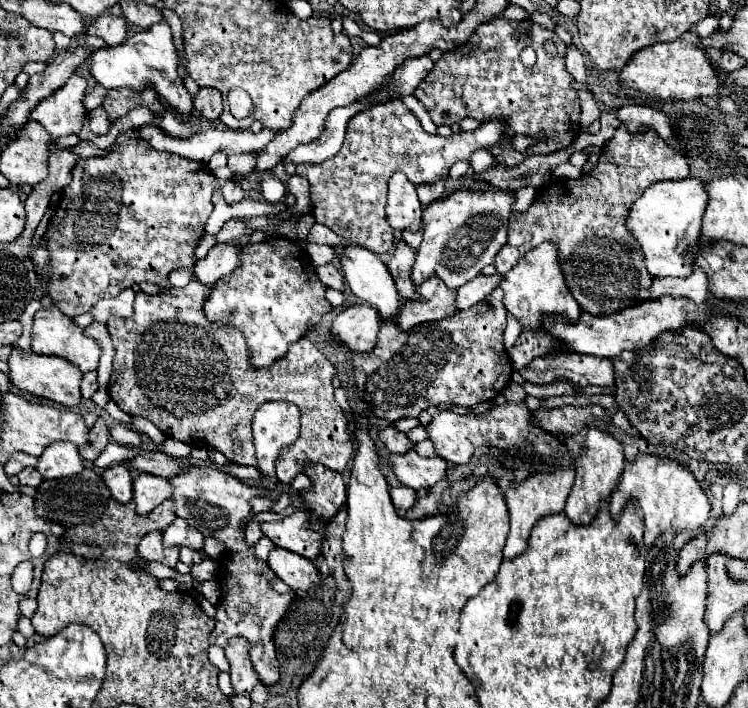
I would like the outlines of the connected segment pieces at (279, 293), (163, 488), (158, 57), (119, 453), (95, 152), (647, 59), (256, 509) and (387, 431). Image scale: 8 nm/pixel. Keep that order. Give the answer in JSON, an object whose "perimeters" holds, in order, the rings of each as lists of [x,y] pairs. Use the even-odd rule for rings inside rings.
{"perimeters":[[[[267,237],[255,245],[241,247],[241,265],[227,277],[221,277],[203,303],[207,321],[233,325],[245,335],[249,363],[269,367],[281,359],[291,343],[307,335],[307,323],[313,315],[325,315],[333,307],[325,299],[325,285],[317,279],[315,267],[305,249],[283,237]]],[[[137,475],[133,481],[133,503],[139,515],[149,513],[171,495],[169,481],[155,475]]],[[[161,21],[153,25],[147,31],[135,33],[129,37],[125,43],[117,47],[107,47],[107,49],[97,49],[91,53],[91,63],[89,63],[89,75],[103,85],[105,89],[133,89],[133,91],[143,91],[145,87],[151,87],[169,107],[177,111],[181,119],[191,117],[193,113],[193,97],[183,85],[183,79],[177,73],[177,51],[171,39],[171,31],[167,21]]],[[[111,441],[111,443],[103,449],[103,453],[99,455],[99,459],[93,461],[93,463],[95,463],[95,467],[99,467],[99,469],[107,469],[107,467],[113,465],[113,463],[123,463],[123,461],[127,461],[127,459],[133,459],[137,453],[139,453],[139,449],[129,449],[129,447],[123,447],[123,445],[119,445],[119,443]]],[[[81,141],[81,143],[73,145],[73,147],[69,147],[69,151],[73,151],[77,157],[89,159],[89,157],[105,157],[105,155],[109,155],[113,149],[111,149],[111,147],[109,147],[109,149],[99,149],[99,147],[93,145],[93,143]]],[[[687,31],[675,41],[655,43],[641,51],[637,51],[629,63],[619,71],[619,83],[625,87],[633,87],[649,97],[657,99],[697,99],[697,97],[713,97],[719,91],[719,83],[715,71],[705,57],[705,51],[697,47],[699,35]]],[[[253,497],[253,499],[249,501],[251,513],[255,515],[255,513],[261,513],[261,511],[267,511],[273,503],[275,503],[275,499],[269,499],[269,497]]],[[[393,425],[385,427],[379,431],[379,439],[381,443],[391,451],[391,453],[405,453],[405,451],[411,451],[415,445],[405,437],[405,433],[397,431]]]]}

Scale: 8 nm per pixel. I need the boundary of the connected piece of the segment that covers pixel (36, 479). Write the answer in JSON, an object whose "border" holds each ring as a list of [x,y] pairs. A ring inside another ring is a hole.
{"border":[[[27,467],[23,469],[19,475],[19,485],[31,485],[31,487],[37,487],[41,483],[41,475],[37,475],[37,471],[33,467]]]}

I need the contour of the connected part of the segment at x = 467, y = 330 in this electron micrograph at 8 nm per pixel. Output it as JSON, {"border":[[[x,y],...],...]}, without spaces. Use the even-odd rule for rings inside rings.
{"border":[[[497,287],[487,301],[469,307],[465,311],[457,311],[447,319],[421,323],[409,331],[393,329],[393,323],[383,323],[377,333],[377,345],[371,353],[351,355],[355,385],[365,403],[373,407],[373,415],[397,421],[401,417],[417,417],[423,409],[437,403],[453,403],[461,407],[475,407],[479,401],[495,399],[509,383],[511,383],[511,359],[503,347],[503,331],[505,331],[505,315],[503,307],[503,289]]]}

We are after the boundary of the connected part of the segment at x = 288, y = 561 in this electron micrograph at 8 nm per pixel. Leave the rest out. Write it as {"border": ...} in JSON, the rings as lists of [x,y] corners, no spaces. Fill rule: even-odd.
{"border":[[[275,547],[267,559],[273,573],[287,583],[293,591],[315,591],[319,585],[319,573],[311,561],[305,557],[293,555],[281,547]]]}

